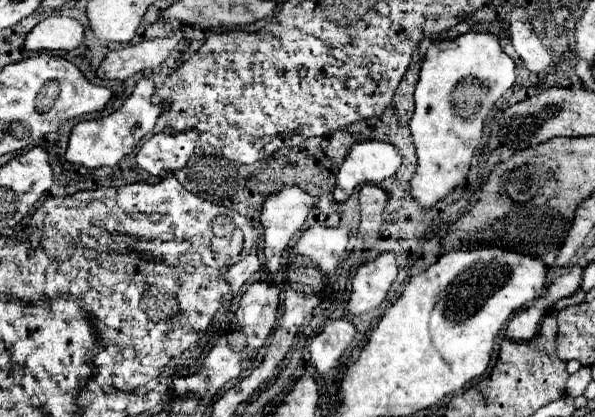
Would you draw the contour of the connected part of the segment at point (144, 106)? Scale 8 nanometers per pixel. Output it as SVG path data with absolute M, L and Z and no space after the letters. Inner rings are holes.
M140 78L130 98L114 114L108 114L98 120L78 122L70 134L66 160L72 164L82 164L86 168L116 166L126 154L130 154L138 146L142 138L146 138L152 132L156 124L162 106L152 102L152 94L154 94L154 82L148 78Z

